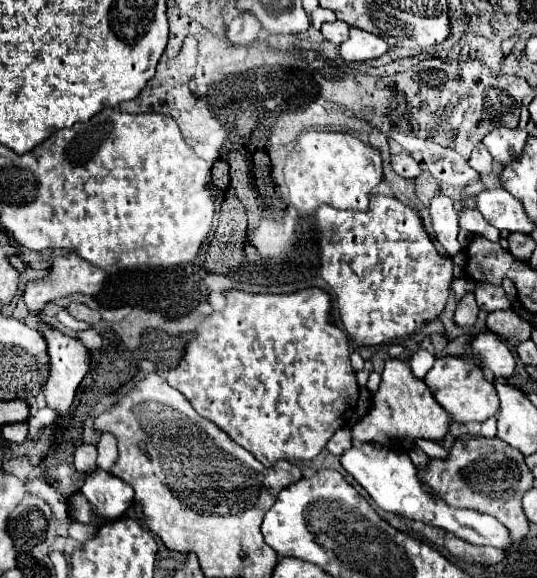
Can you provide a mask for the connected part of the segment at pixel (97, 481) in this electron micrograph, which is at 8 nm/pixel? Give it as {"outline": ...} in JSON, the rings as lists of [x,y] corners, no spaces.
{"outline":[[[97,469],[93,475],[87,475],[81,493],[89,499],[99,515],[109,519],[121,517],[131,507],[135,495],[131,485],[101,469]]]}

